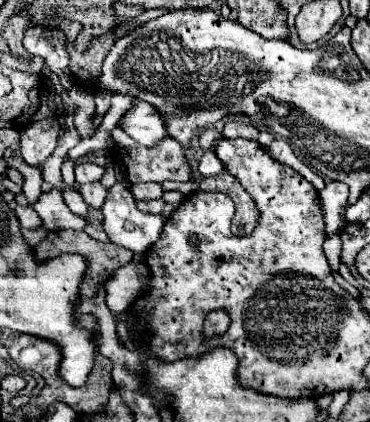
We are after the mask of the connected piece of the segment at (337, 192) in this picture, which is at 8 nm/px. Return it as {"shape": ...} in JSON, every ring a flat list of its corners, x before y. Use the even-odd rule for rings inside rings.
{"shape":[[327,182,319,196,321,196,321,208,324,213,325,232,339,233,338,230,346,224,342,220,342,210,347,204,349,188,343,182]]}

